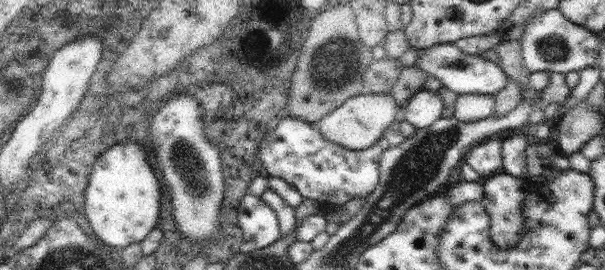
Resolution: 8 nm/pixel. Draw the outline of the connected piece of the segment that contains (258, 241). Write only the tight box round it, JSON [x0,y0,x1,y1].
[237,192,282,248]

